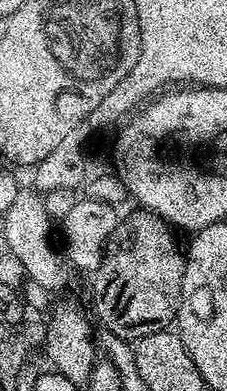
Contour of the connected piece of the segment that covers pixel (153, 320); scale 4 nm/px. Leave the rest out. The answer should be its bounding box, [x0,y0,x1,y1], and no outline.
[93,212,187,340]

